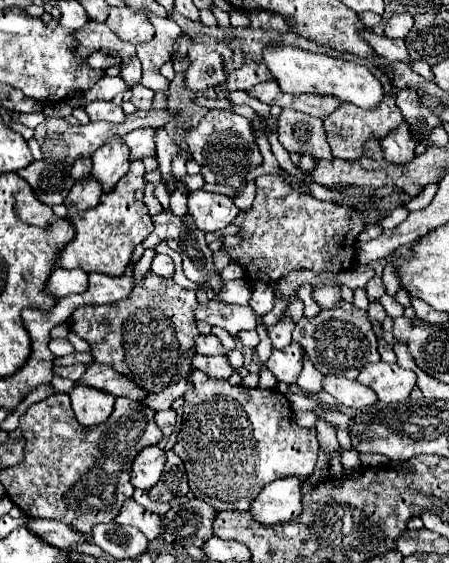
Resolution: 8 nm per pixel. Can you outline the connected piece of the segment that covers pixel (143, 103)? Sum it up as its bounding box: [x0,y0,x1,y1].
[132,84,154,110]

